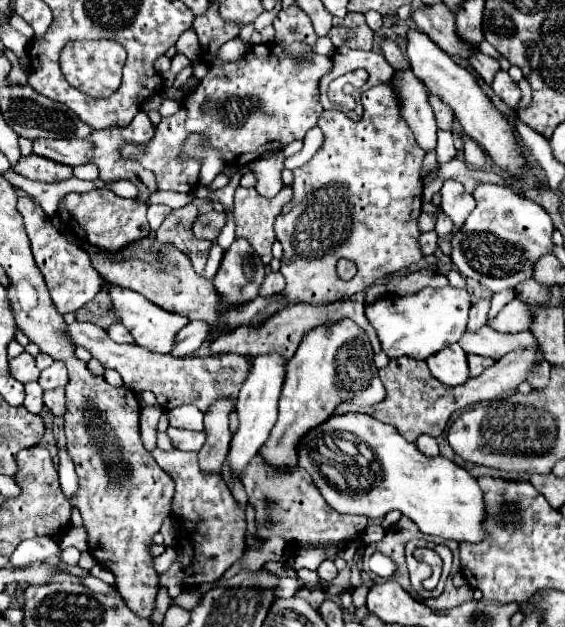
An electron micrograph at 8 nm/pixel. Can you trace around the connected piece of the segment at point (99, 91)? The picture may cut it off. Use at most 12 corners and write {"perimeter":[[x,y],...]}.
{"perimeter":[[108,39],[69,42],[68,83],[90,97],[120,87],[126,49]]}

